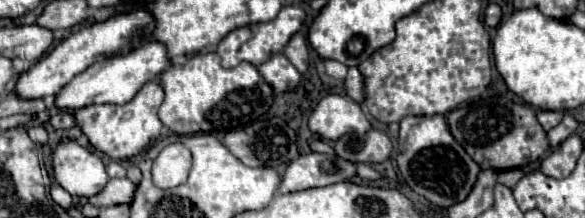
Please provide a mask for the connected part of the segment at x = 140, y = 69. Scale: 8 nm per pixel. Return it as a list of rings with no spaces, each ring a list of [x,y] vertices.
[[[145,42],[145,46],[139,46],[129,54],[121,54],[117,58],[105,58],[105,62],[95,62],[93,66],[89,66],[89,70],[77,74],[77,78],[73,78],[57,92],[55,106],[67,110],[79,110],[91,104],[125,104],[141,90],[145,82],[161,74],[167,64],[169,58],[165,46],[159,42]]]

